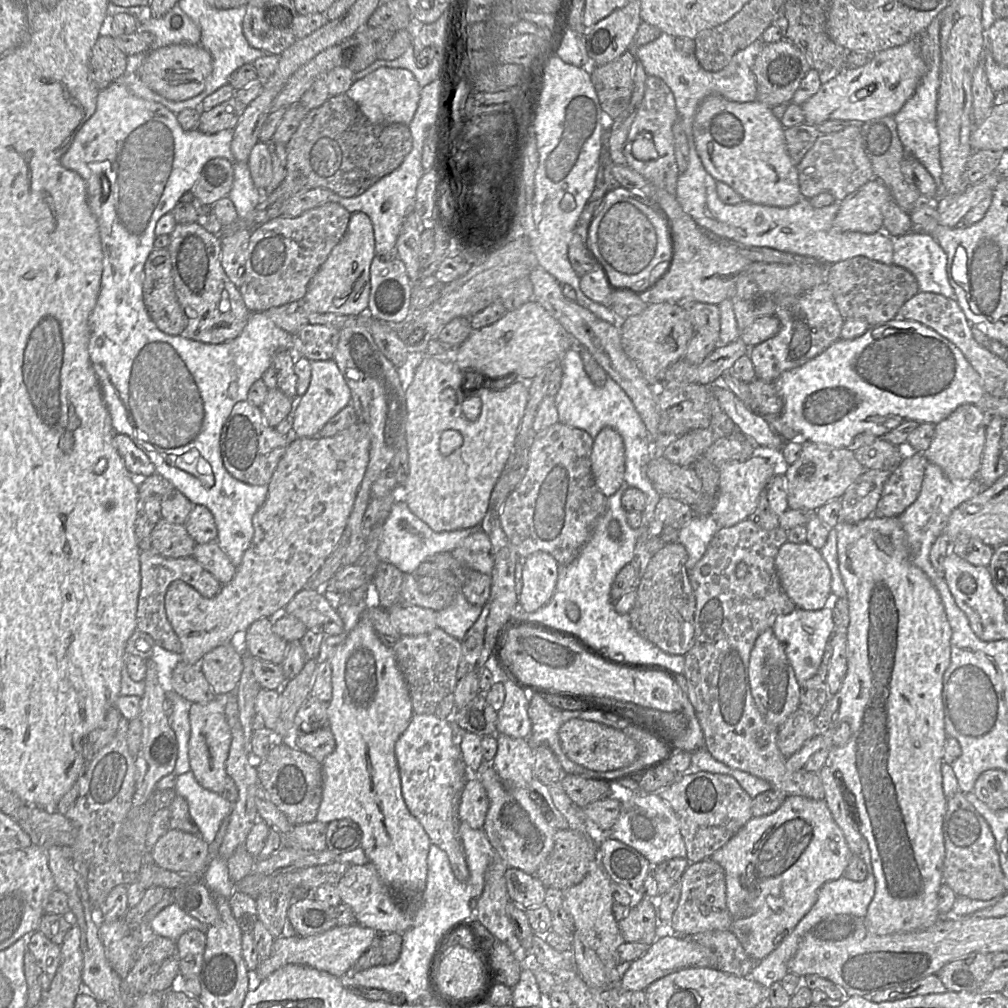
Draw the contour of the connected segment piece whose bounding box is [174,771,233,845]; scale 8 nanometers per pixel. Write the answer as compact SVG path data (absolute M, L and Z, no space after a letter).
M191 771L176 777L174 790L176 795L187 801L200 836L210 845L223 820L230 816L233 804L222 795L203 788Z

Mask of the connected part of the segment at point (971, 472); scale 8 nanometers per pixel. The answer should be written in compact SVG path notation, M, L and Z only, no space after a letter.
M966 403L957 407L948 417L935 424L933 440L924 452L929 463L937 464L951 479L972 479L978 476L988 416L977 405Z

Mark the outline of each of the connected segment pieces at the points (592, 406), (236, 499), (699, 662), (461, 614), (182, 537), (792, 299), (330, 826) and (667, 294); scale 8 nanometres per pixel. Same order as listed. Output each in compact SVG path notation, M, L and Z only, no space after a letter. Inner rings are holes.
M577 348L566 351L558 363L563 370L561 386L555 395L558 422L586 431L593 440L604 427L613 428L620 434L625 447L625 483L645 494L646 505L642 512L641 526L652 527L655 508L661 498L646 474L647 464L654 454L653 441L631 399L610 377L604 386L596 387L583 368Z
M141 53L127 56L126 70L123 73L123 75L121 76L121 78L119 80L113 82L112 84L110 84L105 89L99 91L98 97L97 97L96 110L95 110L94 114L85 122L85 124L77 132L77 134L74 137L74 140L73 140L71 146L62 155L62 157L60 159L61 165L63 167L76 172L85 181L86 192L87 192L87 203L88 203L88 206L89 206L92 214L94 215L94 217L95 217L95 219L97 221L99 235L100 235L100 241L101 241L101 245L102 245L103 271L102 271L102 279L101 279L101 288L100 288L100 293L99 293L99 296L98 296L98 299L97 299L97 303L96 303L96 305L95 305L95 307L94 307L94 309L93 309L93 311L92 311L92 313L91 313L91 315L89 317L89 323L90 323L90 338L89 338L89 343L88 343L89 359L90 359L91 364L92 364L92 366L94 368L94 371L95 371L95 373L97 375L97 378L98 378L98 381L99 381L99 384L100 384L100 388L101 388L101 392L102 392L102 396L103 396L103 400L104 400L105 405L107 407L107 410L109 412L110 419L111 419L111 424L112 424L114 432L127 435L141 450L143 450L145 452L145 454L148 456L148 458L150 459L150 461L155 466L155 473L157 473L160 476L162 476L165 479L167 479L174 486L175 490L178 490L179 492L181 492L194 505L203 505L203 506L207 507L211 511L211 513L212 513L212 515L214 517L214 520L215 520L217 531L218 531L216 541L217 541L218 545L220 546L220 548L229 557L231 563L237 568L240 565L241 561L242 561L242 557L243 557L245 551L248 549L248 547L251 544L251 541L252 541L252 538L253 538L253 535L254 535L254 528L253 528L253 525L252 525L252 518L253 518L254 514L258 511L258 509L262 506L264 501L266 500L267 493L268 493L268 485L261 485L261 486L250 485L250 484L247 484L247 483L244 483L244 482L241 482L241 481L237 480L236 478L234 478L233 476L231 476L229 474L229 472L225 469L225 467L223 465L221 454L220 454L220 436L221 436L221 431L222 431L223 425L225 424L225 422L227 421L227 419L228 419L228 417L229 417L229 415L231 413L231 410L232 410L233 406L236 403L238 403L240 401L245 401L247 399L248 391L249 391L251 385L255 381L259 380L262 377L262 375L265 372L265 370L267 370L272 365L272 357L273 357L274 353L276 351L278 351L278 350L292 349L292 337L293 336L292 336L292 334L290 334L290 333L286 332L285 330L279 328L273 321L271 321L266 316L265 313L262 313L262 312L251 312L251 314L250 314L250 316L248 318L247 324L246 324L246 326L244 327L243 331L240 333L239 336L237 336L236 338L234 338L234 339L232 339L230 341L223 342L223 343L220 343L220 344L209 344L209 343L203 343L203 342L199 342L199 341L196 341L196 340L192 340L192 339L186 337L185 335L171 336L171 335L165 334L164 332L160 331L156 327L156 325L154 324L154 322L151 320L150 316L148 315L148 312L146 310L146 306L144 304L144 300L143 300L143 281L144 281L144 275L145 275L145 273L144 273L144 265L145 265L146 259L148 258L149 254L154 249L153 248L153 243L154 243L154 240L156 238L156 235L155 235L156 224L157 224L158 220L163 215L165 215L167 213L170 213L172 211L172 209L179 202L181 196L185 192L193 191L193 188L194 188L196 182L198 181L198 179L200 177L200 172L201 172L202 167L209 160L211 160L213 158L224 158L224 159L228 160L231 163L231 166L232 166L233 172L234 172L234 177L233 177L232 189L229 192L228 197L233 202L233 204L234 204L234 206L236 208L236 212L238 214L238 219L244 219L245 217L249 216L249 214L251 214L254 211L256 206L261 202L261 200L263 198L262 193L264 191L260 191L254 185L253 180L252 180L251 175L250 175L250 169L249 169L249 166L248 166L248 162L239 162L239 161L237 161L234 158L234 156L233 156L233 154L231 152L231 143L232 143L233 133L234 133L233 130L222 130L222 131L220 131L220 132L218 132L216 134L204 134L204 133L202 133L199 130L184 131L182 129L182 127L180 126L180 124L179 124L179 122L177 120L176 115L178 113L180 113L181 111L183 111L184 109L189 109L190 107L173 108L172 112L171 112L169 109L167 109L162 104L160 104L159 98L153 95L153 91L151 89L150 90L145 90L142 86L140 86L140 84L139 84L138 80L137 80L136 73L133 73L133 82L132 82L132 80L130 79L130 74L129 74L130 59L138 57L140 55L141 55Z
M750 519L741 521L731 527L721 528L716 532L712 540L710 541L703 557L691 570L688 571L688 577L696 598L696 608L694 613L694 644L685 655L684 676L686 678L688 686L688 698L695 709L696 717L700 723L701 729L704 734L705 747L716 760L726 764L730 768L747 772L753 776L768 781L771 784L771 789L782 792L787 797L798 795L814 800L825 800L825 792L820 774L818 772L791 772L787 770L787 757L785 757L781 753L777 745L777 738L780 727L776 727L765 721L755 704L750 690L749 660L756 639L767 629L773 628L773 625L778 616L787 615L796 609L796 605L794 604L794 602L787 596L787 594L783 590L775 568L775 558L777 556L777 553L779 552L780 547L787 541L788 532L783 528L778 527L772 530L765 530L757 526ZM739 563L745 563L748 566L748 573L743 578L738 578L735 574L736 567Z
M459 590L447 608L435 612L437 627L462 642L467 631L480 616L482 607L470 604Z
M161 519L151 533L151 548L166 558L182 558L193 555L195 541L184 524L174 524Z
M827 282L799 295L780 297L773 316L780 322L778 333L749 350L756 377L766 382L774 382L783 372L797 368L821 354L840 339L845 322Z
M350 819L334 820L327 824L326 848L333 853L343 854L360 846L361 830Z
M656 188L656 205L672 226L673 256L669 270L644 293L648 303L697 301L719 305L735 293L738 276L752 263L749 259L720 247L681 208L676 195Z

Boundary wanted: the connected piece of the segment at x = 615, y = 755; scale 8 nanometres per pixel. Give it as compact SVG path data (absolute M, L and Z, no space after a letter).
M570 719L560 727L558 735L562 751L572 762L597 772L630 766L639 754L637 742L623 731L595 722Z

